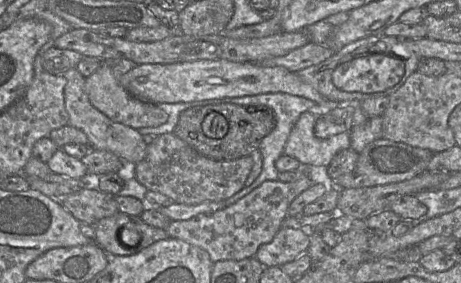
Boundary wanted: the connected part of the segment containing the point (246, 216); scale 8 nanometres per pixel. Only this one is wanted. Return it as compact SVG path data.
M302 166L295 171L295 181L265 181L236 203L213 214L199 214L188 220L171 221L166 229L168 237L184 240L207 251L213 263L255 257L258 248L269 243L286 225L291 202L312 185Z

